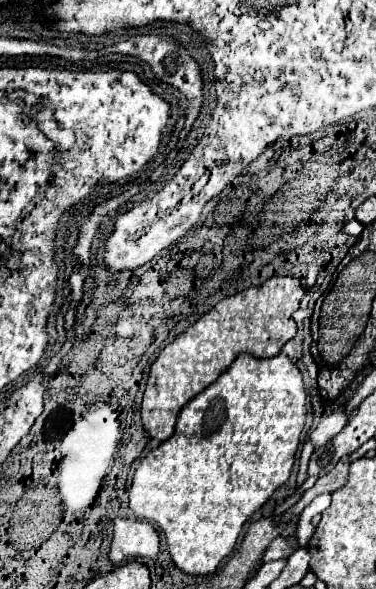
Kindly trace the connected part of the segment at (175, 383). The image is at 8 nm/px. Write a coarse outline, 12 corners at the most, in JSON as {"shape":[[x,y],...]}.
{"shape":[[295,276],[219,300],[151,364],[141,416],[163,442],[241,352],[297,332]]}

